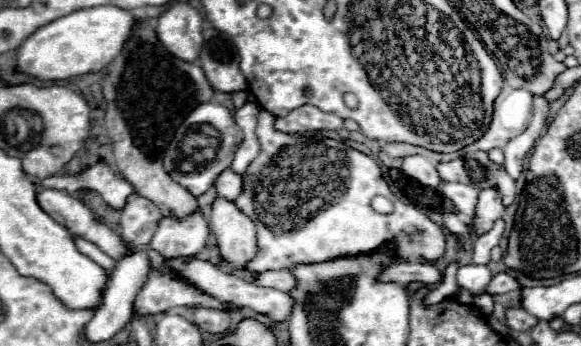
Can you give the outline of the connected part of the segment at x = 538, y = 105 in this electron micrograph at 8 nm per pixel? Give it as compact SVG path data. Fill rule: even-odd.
M535 97L535 109L533 109L533 119L531 119L529 127L519 137L513 137L503 147L503 151L505 151L505 171L507 171L509 177L513 177L513 179L521 177L523 161L525 161L529 149L539 139L547 117L549 117L549 103L541 97Z

